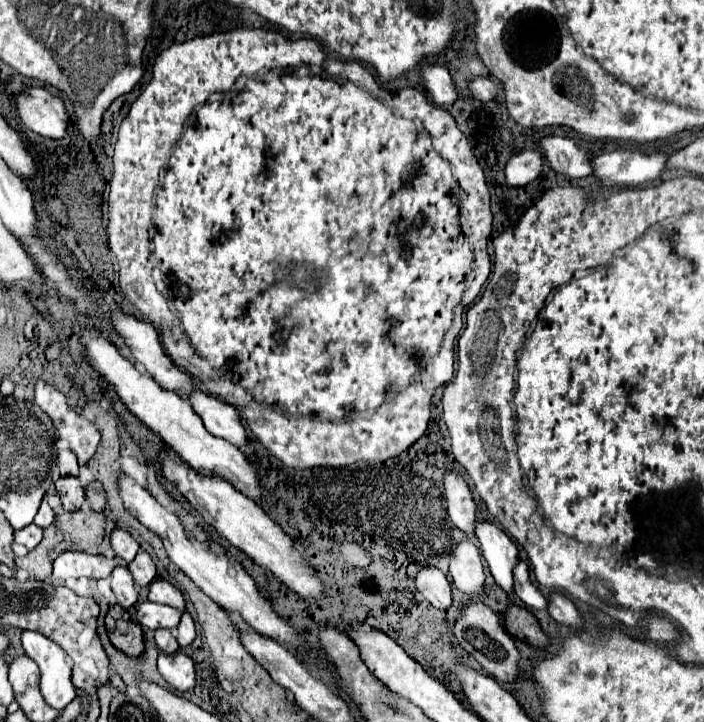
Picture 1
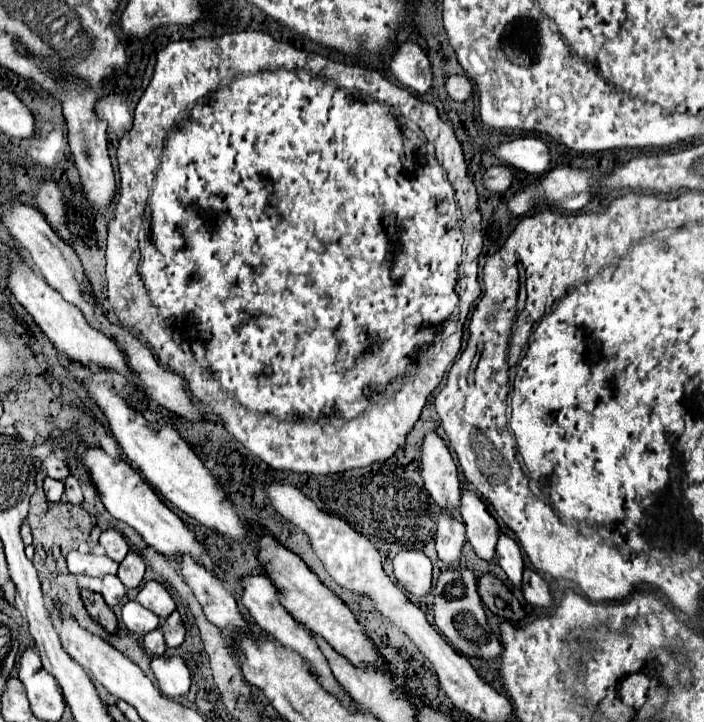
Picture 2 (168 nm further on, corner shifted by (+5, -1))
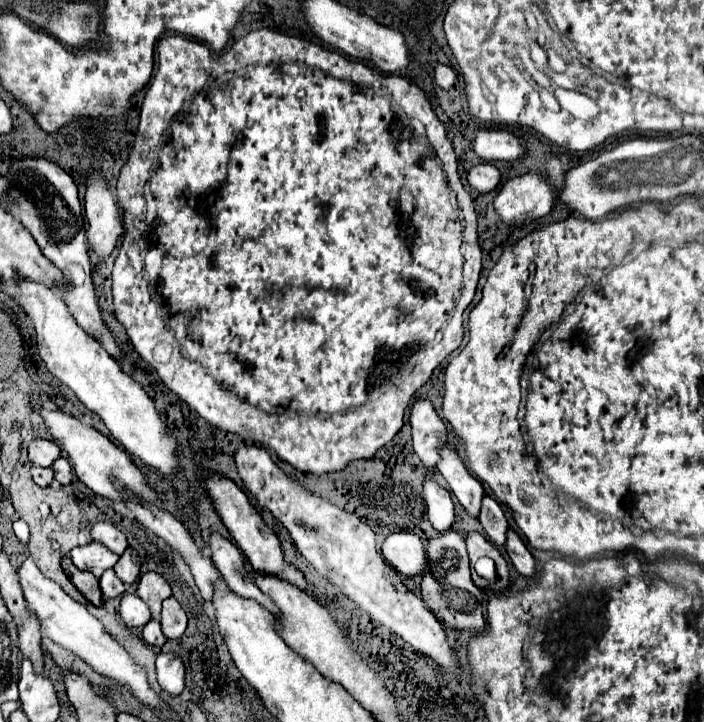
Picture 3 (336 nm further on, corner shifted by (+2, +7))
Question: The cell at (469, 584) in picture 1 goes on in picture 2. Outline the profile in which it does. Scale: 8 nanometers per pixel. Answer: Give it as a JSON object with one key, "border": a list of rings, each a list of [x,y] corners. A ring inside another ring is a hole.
{"border":[[[440,510],[436,516],[436,552],[438,558],[448,566],[456,566],[460,564],[460,552],[462,546],[466,542],[466,534],[464,534],[464,524],[458,522],[450,510]]]}

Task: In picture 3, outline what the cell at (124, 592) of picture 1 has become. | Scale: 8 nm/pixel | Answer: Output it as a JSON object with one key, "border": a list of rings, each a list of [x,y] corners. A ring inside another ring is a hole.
{"border":[[[113,568],[103,572],[99,584],[101,584],[101,592],[103,592],[103,598],[105,598],[105,600],[109,600],[109,598],[117,598],[117,596],[125,594],[125,584],[123,584],[123,580],[115,574]]]}

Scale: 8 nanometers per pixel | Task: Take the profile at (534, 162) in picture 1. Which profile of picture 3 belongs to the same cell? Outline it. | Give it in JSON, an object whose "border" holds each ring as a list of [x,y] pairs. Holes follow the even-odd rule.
{"border":[[[481,162],[469,170],[469,184],[479,192],[491,192],[501,182],[501,172],[491,162]]]}

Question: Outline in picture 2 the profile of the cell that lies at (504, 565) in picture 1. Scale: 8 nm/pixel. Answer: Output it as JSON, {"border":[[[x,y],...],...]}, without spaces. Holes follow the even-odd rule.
{"border":[[[462,490],[458,512],[462,514],[466,526],[466,538],[472,544],[474,552],[484,560],[494,560],[496,558],[494,548],[500,528],[494,516],[488,512],[486,504],[480,500],[476,492]]]}

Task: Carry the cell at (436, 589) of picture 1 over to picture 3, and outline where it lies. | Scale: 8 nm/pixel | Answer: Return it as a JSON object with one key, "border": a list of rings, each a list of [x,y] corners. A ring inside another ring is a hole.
{"border":[[[399,532],[391,534],[383,542],[383,556],[385,560],[403,576],[415,578],[421,576],[427,568],[425,546],[421,538],[413,532]]]}

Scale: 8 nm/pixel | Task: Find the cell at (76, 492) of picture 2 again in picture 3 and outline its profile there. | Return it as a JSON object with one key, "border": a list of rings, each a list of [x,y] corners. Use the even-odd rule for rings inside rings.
{"border":[[[59,458],[53,464],[53,472],[55,472],[55,480],[59,480],[63,486],[69,486],[73,482],[73,470],[67,458]]]}

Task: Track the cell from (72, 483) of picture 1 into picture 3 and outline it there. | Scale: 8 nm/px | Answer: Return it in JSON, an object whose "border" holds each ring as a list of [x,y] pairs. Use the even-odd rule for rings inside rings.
{"border":[[[33,466],[33,468],[31,468],[31,476],[33,476],[33,480],[35,480],[39,486],[43,486],[43,488],[53,482],[53,470],[51,470],[51,468]]]}

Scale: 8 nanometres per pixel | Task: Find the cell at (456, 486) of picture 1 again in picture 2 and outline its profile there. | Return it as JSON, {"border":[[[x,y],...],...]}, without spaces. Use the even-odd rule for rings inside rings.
{"border":[[[426,432],[420,452],[424,488],[428,490],[432,500],[440,508],[458,508],[460,480],[444,438],[440,438],[436,432]]]}

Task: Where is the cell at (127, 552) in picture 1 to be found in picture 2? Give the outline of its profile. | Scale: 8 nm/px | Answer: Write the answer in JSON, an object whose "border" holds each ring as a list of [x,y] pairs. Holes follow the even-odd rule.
{"border":[[[104,530],[100,534],[100,546],[116,562],[122,562],[126,558],[126,554],[128,554],[128,544],[126,544],[124,536],[120,532],[116,532],[116,530]]]}

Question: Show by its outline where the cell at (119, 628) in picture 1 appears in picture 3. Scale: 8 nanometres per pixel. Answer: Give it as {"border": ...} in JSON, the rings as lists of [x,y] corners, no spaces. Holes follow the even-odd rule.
{"border":[[[63,558],[63,570],[65,570],[65,574],[71,578],[71,582],[77,586],[77,590],[79,590],[91,604],[95,604],[95,606],[101,606],[101,604],[103,604],[99,580],[97,580],[91,572],[77,570],[69,558]]]}

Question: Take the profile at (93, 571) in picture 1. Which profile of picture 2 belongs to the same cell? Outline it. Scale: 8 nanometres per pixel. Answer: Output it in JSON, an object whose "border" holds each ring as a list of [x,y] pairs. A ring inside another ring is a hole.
{"border":[[[70,552],[70,554],[68,554],[68,570],[70,570],[72,574],[106,576],[106,574],[116,574],[118,564],[112,562],[108,556]]]}

